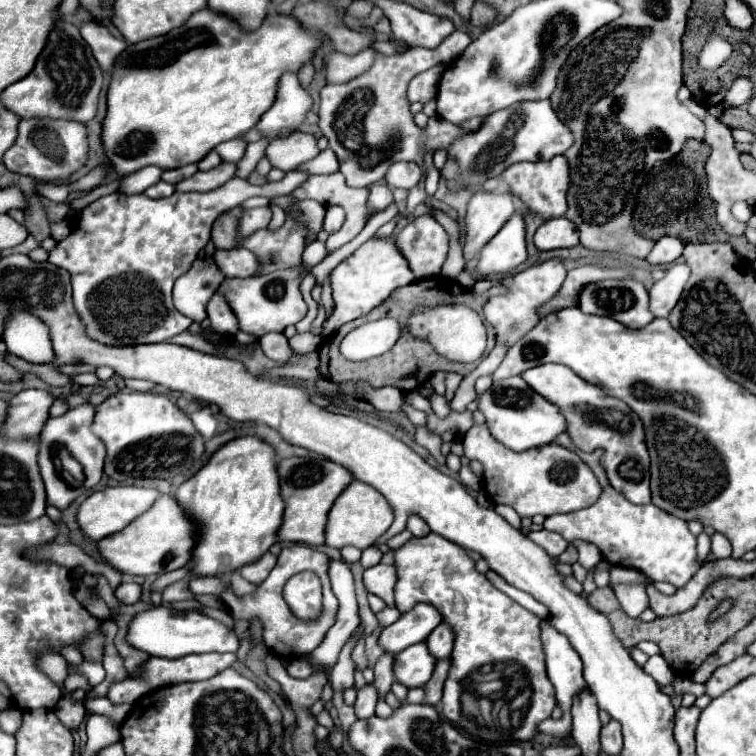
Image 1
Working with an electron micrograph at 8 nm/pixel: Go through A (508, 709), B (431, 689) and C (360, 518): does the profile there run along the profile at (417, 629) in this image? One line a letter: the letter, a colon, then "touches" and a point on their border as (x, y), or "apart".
A: touches (426, 603)
B: apart
C: apart

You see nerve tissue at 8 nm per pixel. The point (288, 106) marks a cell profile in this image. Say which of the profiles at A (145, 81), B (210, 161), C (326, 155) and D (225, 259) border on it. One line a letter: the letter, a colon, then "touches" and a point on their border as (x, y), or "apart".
A: touches (275, 94)
B: apart
C: apart
D: apart

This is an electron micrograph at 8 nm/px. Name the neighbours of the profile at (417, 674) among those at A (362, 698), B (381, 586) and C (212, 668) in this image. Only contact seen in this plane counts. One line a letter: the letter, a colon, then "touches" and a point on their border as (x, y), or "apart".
A: apart
B: apart
C: apart

